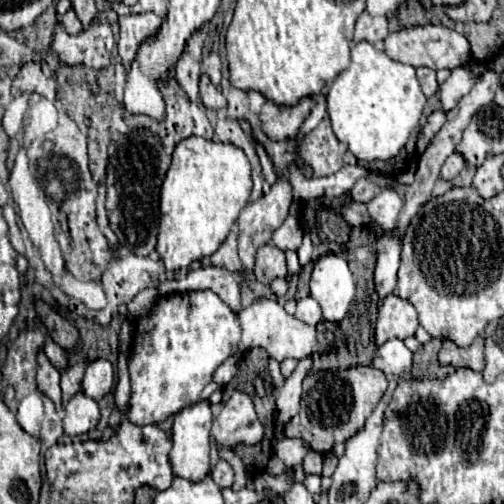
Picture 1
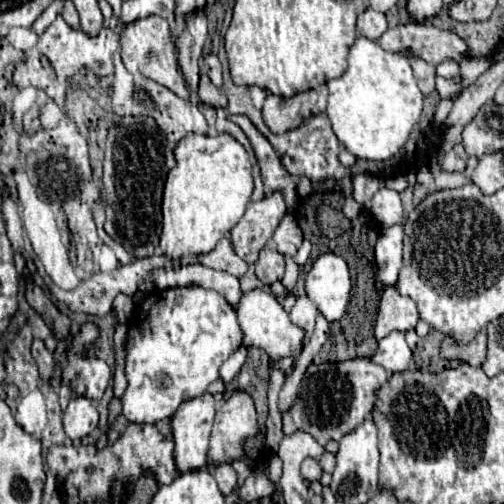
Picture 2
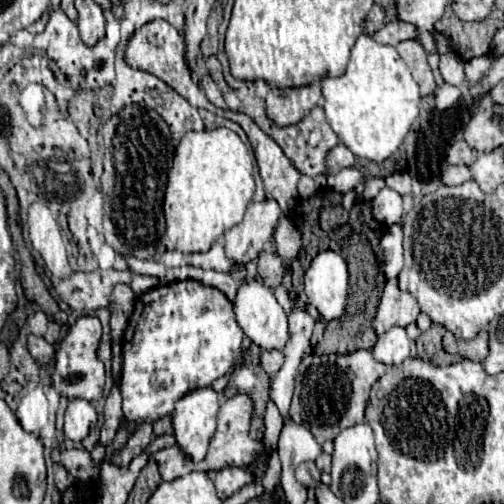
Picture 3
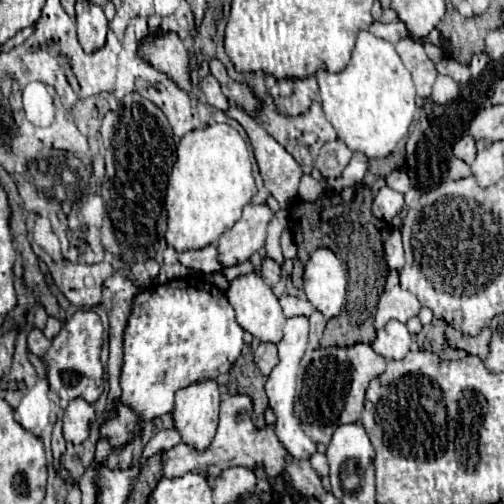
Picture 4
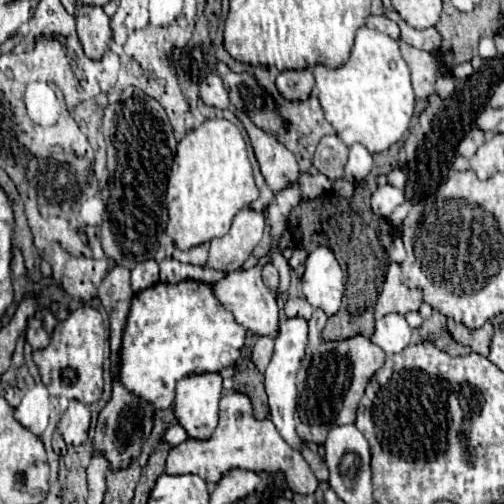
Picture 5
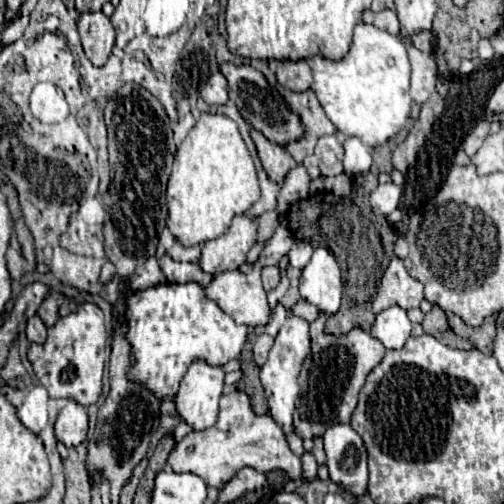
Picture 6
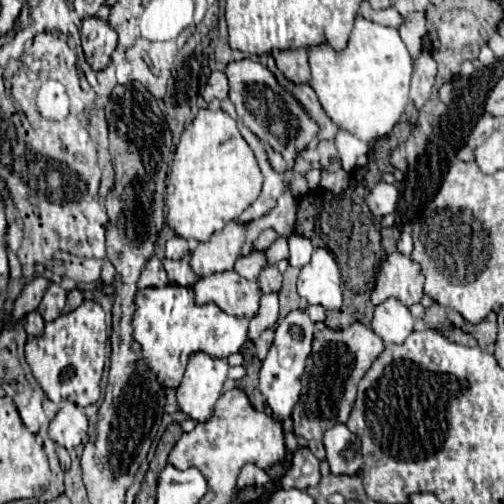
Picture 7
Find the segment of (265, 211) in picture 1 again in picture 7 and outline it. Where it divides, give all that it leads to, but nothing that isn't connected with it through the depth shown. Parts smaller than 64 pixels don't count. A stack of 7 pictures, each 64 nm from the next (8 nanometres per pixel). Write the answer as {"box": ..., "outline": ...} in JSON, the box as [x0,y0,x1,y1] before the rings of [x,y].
{"box":[190,220,246,276],"outline":[[[232,220],[208,242],[198,244],[190,254],[190,266],[200,276],[232,270],[246,242],[246,224]]]}

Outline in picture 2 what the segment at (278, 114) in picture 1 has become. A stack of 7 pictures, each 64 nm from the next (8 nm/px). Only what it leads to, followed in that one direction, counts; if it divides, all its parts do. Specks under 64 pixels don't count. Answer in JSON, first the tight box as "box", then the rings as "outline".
{"box":[262,90,316,132],"outline":[[[316,90],[300,92],[294,98],[286,99],[269,94],[262,106],[264,122],[268,124],[270,132],[290,132],[306,120],[306,112],[310,118],[312,110],[316,108],[316,98]]]}

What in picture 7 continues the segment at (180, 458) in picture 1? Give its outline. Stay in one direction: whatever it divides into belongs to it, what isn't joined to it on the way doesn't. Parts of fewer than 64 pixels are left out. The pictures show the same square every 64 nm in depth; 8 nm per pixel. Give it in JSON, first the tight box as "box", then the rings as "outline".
{"box":[178,354,228,422],"outline":[[[192,354],[182,384],[178,386],[178,406],[194,422],[208,422],[214,404],[222,394],[222,384],[228,376],[228,362],[214,360],[208,354]]]}

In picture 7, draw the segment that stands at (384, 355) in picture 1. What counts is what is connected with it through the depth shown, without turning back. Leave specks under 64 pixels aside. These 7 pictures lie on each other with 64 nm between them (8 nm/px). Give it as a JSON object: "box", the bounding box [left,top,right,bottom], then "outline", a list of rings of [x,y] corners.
{"box":[372,298,414,344],"outline":[[[394,298],[386,300],[374,310],[372,330],[384,340],[384,344],[402,344],[412,332],[412,326],[414,318],[410,310]]]}

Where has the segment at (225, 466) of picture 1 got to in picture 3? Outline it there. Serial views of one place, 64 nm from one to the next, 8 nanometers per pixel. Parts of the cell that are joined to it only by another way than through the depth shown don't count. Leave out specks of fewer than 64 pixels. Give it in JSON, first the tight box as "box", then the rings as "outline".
{"box":[214,466,254,498],"outline":[[[234,466],[222,468],[214,474],[214,484],[216,484],[220,498],[230,498],[236,490],[240,490],[244,484],[248,484],[252,480],[254,480],[254,476],[250,472],[244,472],[242,468],[234,468]]]}

